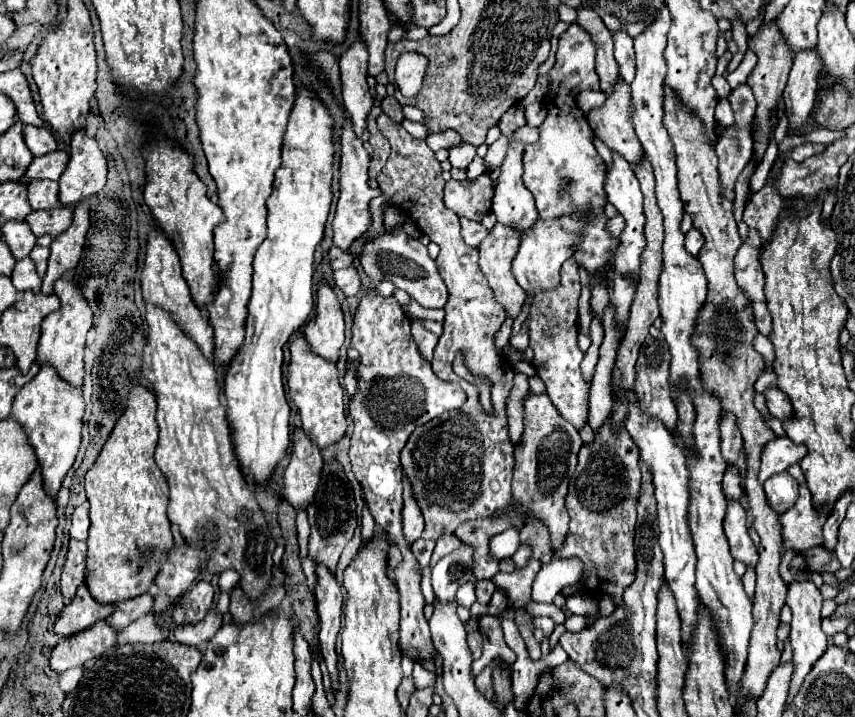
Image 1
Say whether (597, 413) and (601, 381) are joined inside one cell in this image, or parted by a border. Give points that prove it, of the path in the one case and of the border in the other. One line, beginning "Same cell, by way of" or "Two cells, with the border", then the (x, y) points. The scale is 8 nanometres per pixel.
Same cell, by way of (599, 397)

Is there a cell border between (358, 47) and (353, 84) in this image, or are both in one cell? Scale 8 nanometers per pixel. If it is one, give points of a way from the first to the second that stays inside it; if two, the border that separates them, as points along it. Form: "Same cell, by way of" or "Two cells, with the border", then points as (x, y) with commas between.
Same cell, by way of (352, 62)

